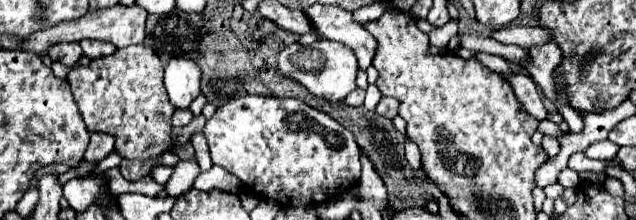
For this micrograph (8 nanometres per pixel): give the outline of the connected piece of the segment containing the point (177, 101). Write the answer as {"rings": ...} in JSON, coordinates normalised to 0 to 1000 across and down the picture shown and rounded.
{"rings":[[[272,264],[266,273],[256,345],[266,455],[278,491],[294,491],[316,418],[316,309],[303,273]]]}

